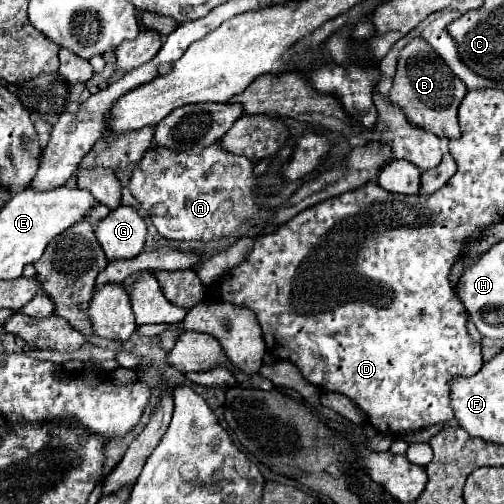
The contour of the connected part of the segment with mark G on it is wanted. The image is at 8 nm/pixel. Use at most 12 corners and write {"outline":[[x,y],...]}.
{"outline":[[120,205],[96,225],[108,261],[144,249],[146,223]]}

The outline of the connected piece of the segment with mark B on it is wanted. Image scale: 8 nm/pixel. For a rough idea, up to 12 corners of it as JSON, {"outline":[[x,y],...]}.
{"outline":[[416,37],[390,101],[410,125],[458,139],[466,85]]}

